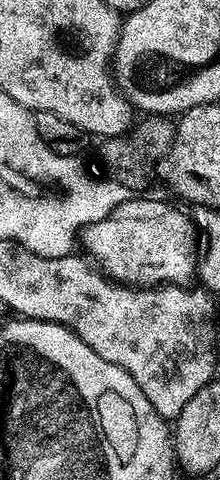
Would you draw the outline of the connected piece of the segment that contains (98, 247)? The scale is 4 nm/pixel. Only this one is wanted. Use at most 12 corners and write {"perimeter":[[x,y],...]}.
{"perimeter":[[128,198],[82,232],[125,286],[180,286],[196,228],[164,200]]}

